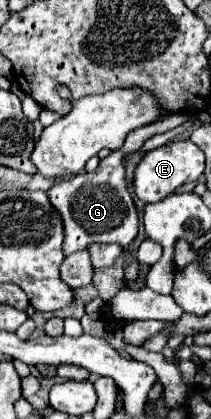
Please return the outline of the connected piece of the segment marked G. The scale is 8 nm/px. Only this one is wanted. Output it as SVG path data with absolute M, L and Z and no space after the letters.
M173 113L167 119L161 119L153 123L151 127L139 127L133 129L121 151L113 151L107 159L99 163L99 167L93 173L79 173L69 179L55 181L51 189L47 191L47 197L51 205L59 211L61 221L63 221L63 231L65 231L65 241L63 241L63 253L71 255L75 251L83 251L89 243L119 243L123 249L127 249L137 233L139 233L139 219L137 219L137 209L133 205L131 193L127 189L125 181L125 167L123 167L123 157L129 153L135 153L141 149L141 145L153 137L155 133L165 133L183 121L187 121L191 113Z

